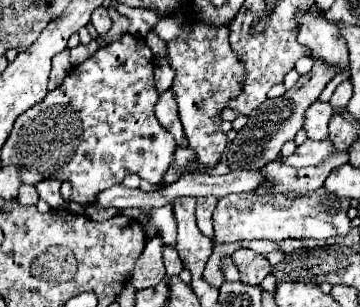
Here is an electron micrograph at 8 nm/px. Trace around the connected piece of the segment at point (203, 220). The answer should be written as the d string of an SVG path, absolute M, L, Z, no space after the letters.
M206 196L206 198L198 198L196 204L196 220L198 220L198 228L204 236L212 238L212 208L216 206L214 196Z

